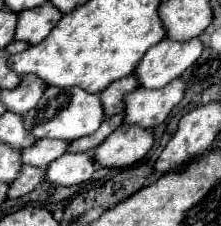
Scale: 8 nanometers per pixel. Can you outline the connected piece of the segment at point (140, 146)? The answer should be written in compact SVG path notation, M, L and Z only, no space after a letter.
M123 124L95 148L95 160L109 168L127 168L139 162L151 150L153 142L155 134L151 128Z

